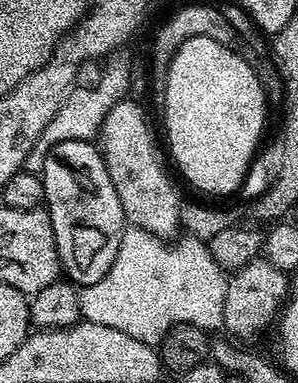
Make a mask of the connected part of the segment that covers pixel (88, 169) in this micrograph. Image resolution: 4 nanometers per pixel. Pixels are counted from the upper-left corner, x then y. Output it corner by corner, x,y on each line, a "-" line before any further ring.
89,140
60,142
50,149
40,176
46,196
44,208
52,219
62,273
78,287
104,279
116,259
116,251
120,251
120,239
128,222
99,146

